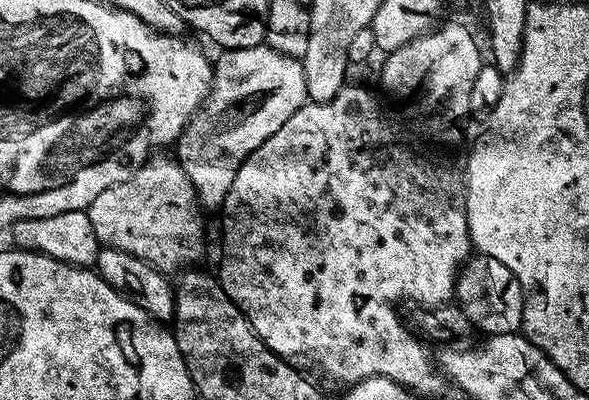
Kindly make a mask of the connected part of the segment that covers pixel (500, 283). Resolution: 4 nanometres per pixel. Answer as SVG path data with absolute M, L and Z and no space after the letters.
M475 255L459 270L459 278L455 281L454 300L463 309L467 322L479 333L505 335L520 332L523 324L523 292L521 283L505 267L505 263L497 263L497 259Z

